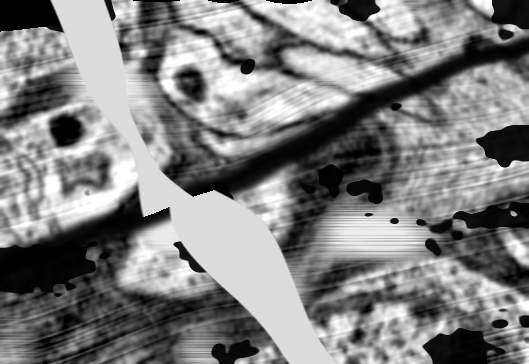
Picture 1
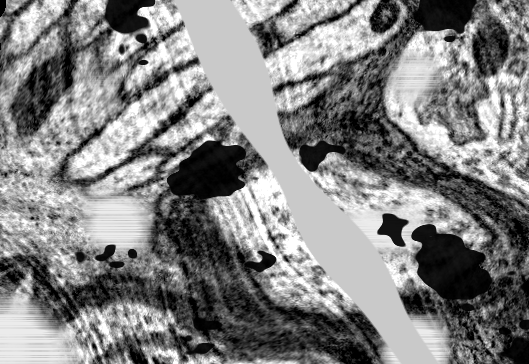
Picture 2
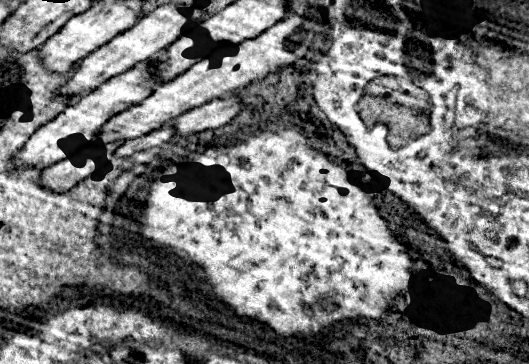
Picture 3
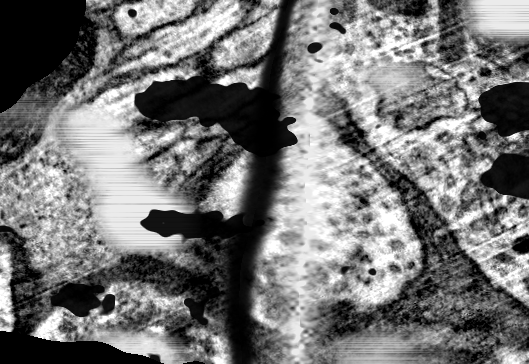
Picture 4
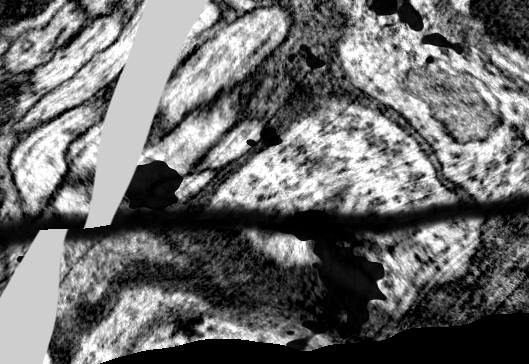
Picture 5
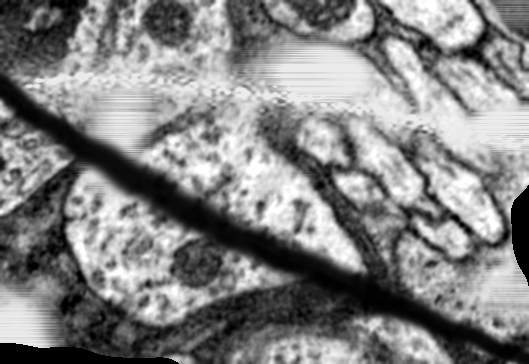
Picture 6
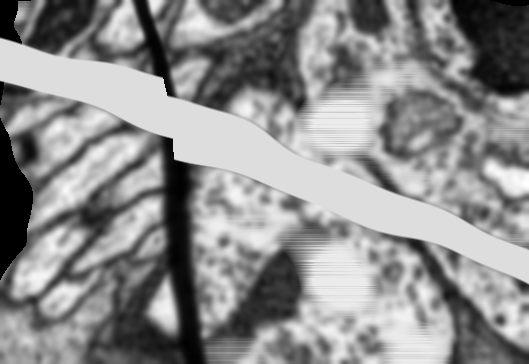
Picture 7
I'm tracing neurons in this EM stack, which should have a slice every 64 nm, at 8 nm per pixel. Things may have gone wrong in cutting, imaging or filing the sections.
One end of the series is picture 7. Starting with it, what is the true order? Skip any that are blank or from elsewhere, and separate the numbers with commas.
7, 6, 5, 4, 3, 2, 1

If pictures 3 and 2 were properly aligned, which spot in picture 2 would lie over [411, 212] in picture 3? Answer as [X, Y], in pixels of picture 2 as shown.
[495, 198]

